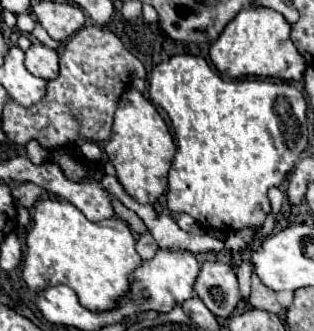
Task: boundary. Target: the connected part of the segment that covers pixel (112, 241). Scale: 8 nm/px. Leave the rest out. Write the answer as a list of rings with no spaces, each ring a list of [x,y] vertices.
[[[40,199],[36,203],[34,225],[26,237],[26,255],[22,277],[32,291],[40,291],[52,285],[68,285],[80,299],[82,307],[90,311],[110,311],[118,305],[118,299],[126,295],[130,289],[130,273],[142,265],[140,255],[134,249],[136,239],[122,219],[104,219],[104,221],[88,221],[72,203],[60,199]]]

